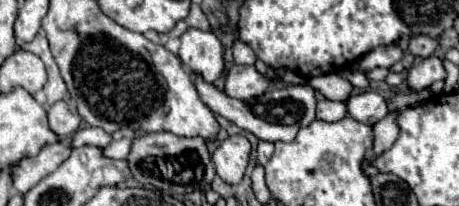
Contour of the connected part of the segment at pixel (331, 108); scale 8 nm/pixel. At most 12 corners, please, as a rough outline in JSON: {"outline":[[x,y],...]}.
{"outline":[[322,100],[316,118],[336,122],[348,114],[346,102]]}

